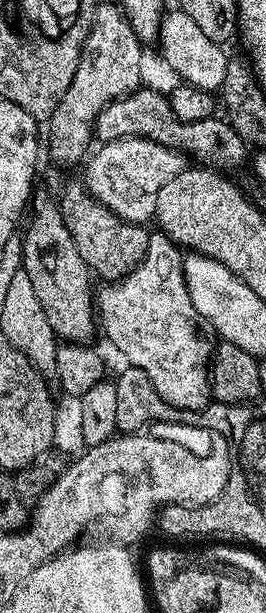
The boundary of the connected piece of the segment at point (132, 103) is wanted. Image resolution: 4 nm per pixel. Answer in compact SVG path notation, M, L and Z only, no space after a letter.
M139 88L123 98L104 107L98 113L94 124L94 134L102 142L111 142L117 138L147 138L156 144L164 144L164 148L172 148L189 156L199 158L199 163L210 168L224 168L226 164L236 164L246 158L247 142L240 138L230 127L225 117L215 116L204 120L185 122L172 112L169 97L158 90Z

